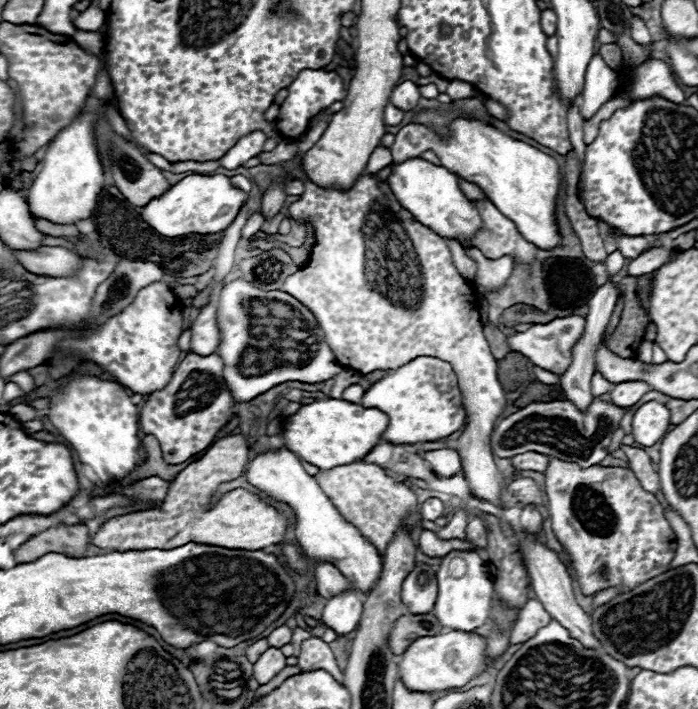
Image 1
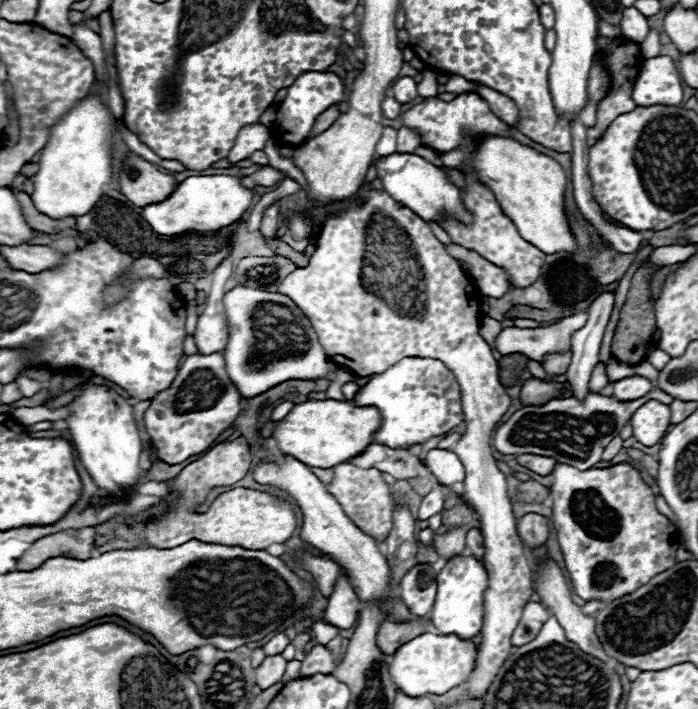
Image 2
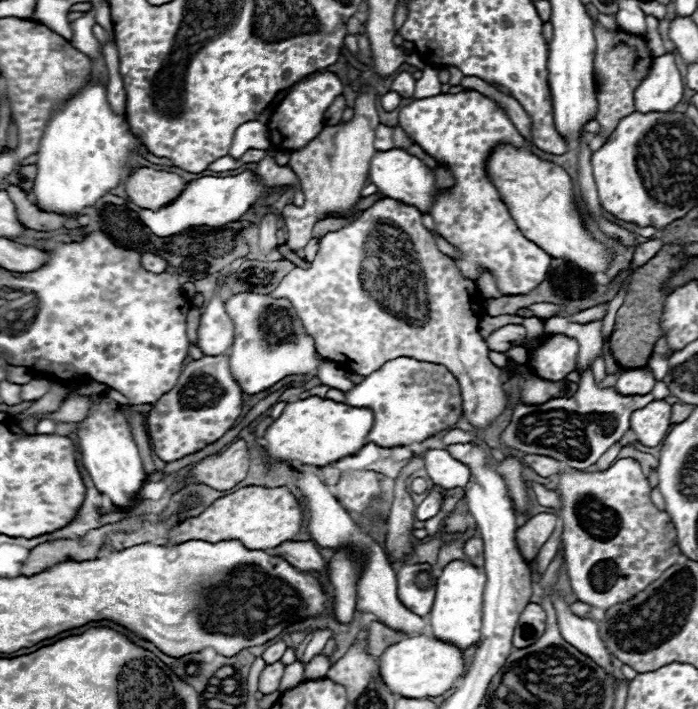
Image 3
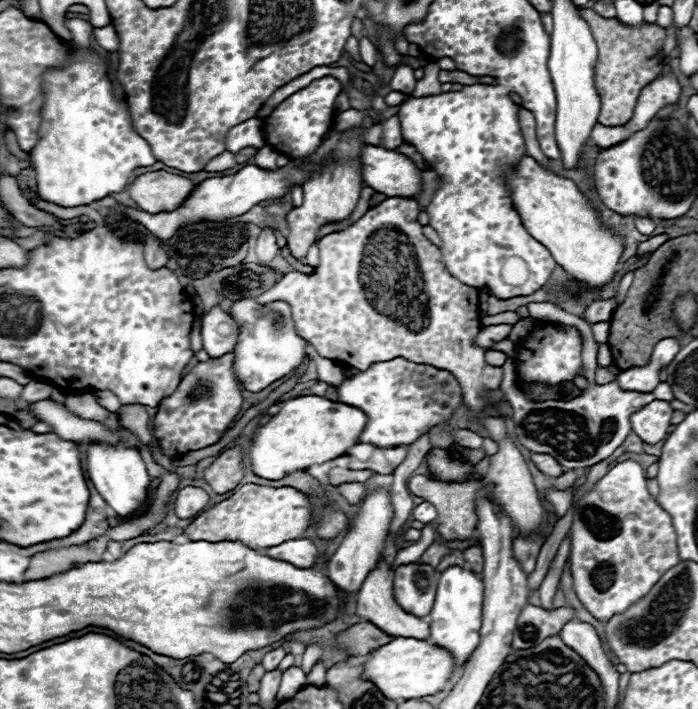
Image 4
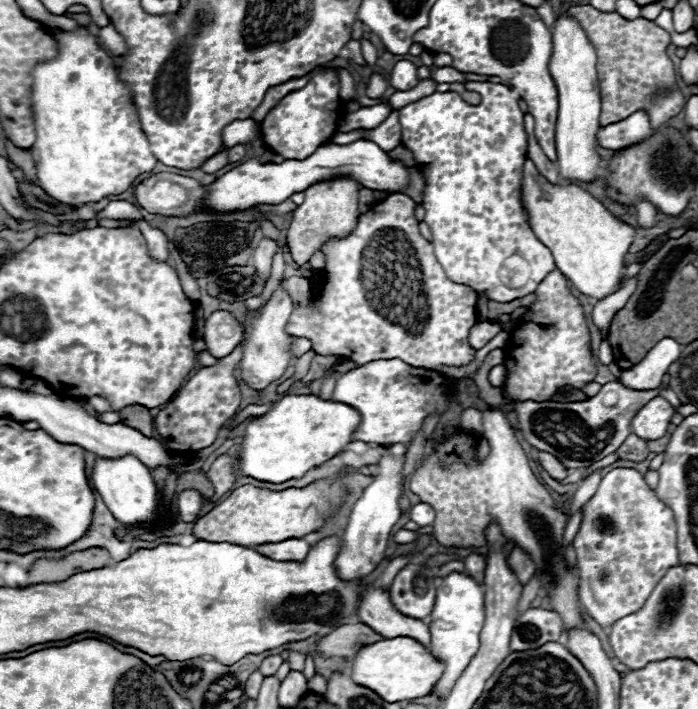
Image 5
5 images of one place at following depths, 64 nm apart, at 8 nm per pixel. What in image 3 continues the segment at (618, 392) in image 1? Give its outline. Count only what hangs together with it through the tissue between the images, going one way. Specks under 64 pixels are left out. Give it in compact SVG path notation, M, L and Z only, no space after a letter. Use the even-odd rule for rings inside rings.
M636 368L636 370L628 370L624 374L618 376L618 382L616 382L616 390L624 396L634 396L634 394L648 394L652 392L656 384L656 378L652 374L650 368Z

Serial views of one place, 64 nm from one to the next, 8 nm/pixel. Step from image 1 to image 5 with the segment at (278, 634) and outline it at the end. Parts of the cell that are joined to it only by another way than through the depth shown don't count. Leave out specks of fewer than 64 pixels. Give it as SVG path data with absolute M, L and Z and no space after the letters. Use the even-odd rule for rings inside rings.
M268 656L268 658L264 658L264 662L260 666L262 676L274 676L280 664L282 664L282 656Z

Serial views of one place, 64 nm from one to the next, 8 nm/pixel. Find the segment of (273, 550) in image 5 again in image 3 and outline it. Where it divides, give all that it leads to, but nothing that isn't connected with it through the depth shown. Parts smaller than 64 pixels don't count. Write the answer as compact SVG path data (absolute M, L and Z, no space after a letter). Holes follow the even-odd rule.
M286 540L284 544L276 546L276 552L278 552L276 556L288 560L298 570L314 570L318 574L324 574L328 570L326 562L318 554L318 546L312 540L306 542Z

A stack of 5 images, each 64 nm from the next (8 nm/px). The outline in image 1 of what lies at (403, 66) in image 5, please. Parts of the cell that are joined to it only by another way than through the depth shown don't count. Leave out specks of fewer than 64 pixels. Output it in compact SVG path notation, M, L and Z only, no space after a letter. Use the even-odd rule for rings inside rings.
M404 80L400 82L394 90L392 90L392 96L390 96L390 102L396 104L396 108L400 110L414 110L416 104L420 100L420 92L418 92L418 86L412 82L412 80Z

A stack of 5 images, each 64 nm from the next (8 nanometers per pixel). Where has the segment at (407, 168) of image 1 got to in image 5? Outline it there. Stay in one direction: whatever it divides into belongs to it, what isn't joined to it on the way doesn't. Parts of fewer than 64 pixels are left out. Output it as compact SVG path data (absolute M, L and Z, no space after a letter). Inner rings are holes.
M254 140L248 146L250 146L248 158L240 166L232 168L230 172L226 172L222 178L218 178L208 186L206 206L220 212L232 212L232 210L246 210L258 204L280 204L290 194L304 192L308 186L336 176L348 176L348 178L354 178L364 188L386 190L386 192L400 192L408 184L406 166L392 160L374 142L366 142L366 140L358 140L344 146L340 144L320 146L312 156L304 160L284 160L282 164L260 162L260 156L266 150L262 140Z

